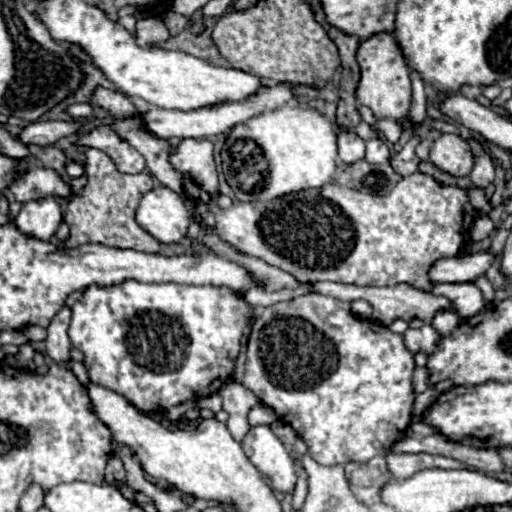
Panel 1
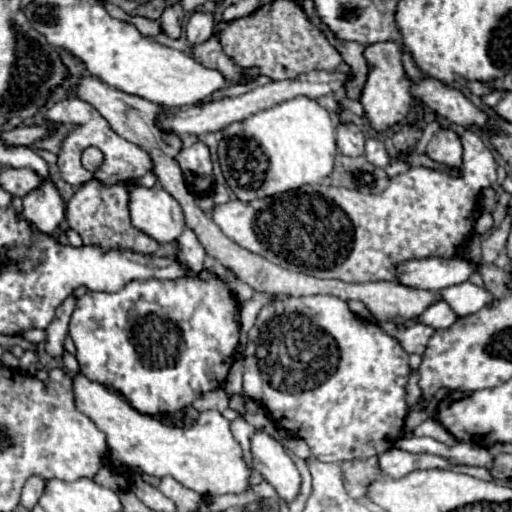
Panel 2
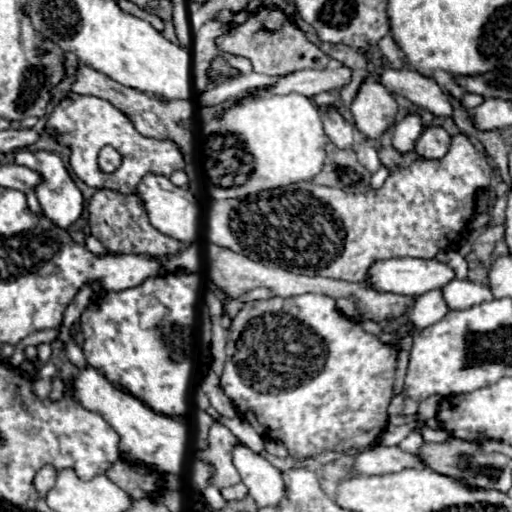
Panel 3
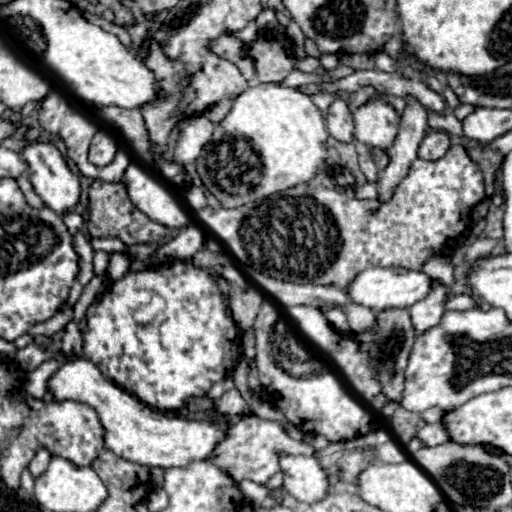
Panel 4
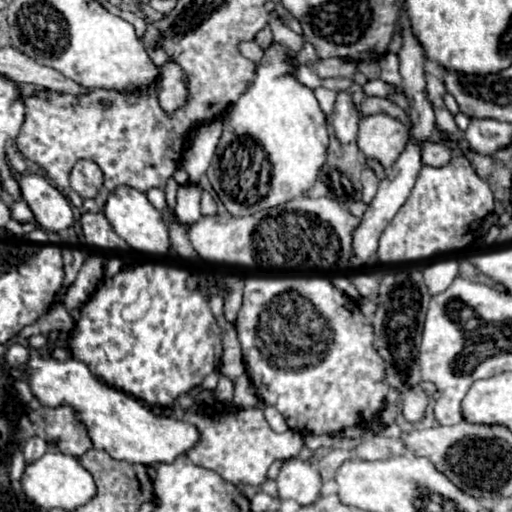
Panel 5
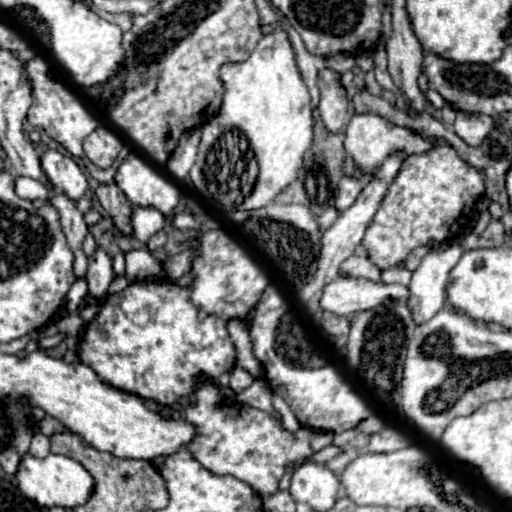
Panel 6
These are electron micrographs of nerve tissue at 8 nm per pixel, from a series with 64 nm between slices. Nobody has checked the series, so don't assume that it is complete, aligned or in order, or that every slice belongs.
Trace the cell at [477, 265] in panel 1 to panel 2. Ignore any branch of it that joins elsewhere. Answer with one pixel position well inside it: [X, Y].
[424, 274]

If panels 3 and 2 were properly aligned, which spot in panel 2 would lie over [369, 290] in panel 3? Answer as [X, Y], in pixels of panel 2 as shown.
[376, 290]

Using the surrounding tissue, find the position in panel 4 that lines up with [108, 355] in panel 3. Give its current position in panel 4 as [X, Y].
[105, 346]

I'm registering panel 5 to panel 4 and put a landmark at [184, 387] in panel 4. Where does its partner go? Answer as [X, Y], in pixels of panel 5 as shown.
[176, 383]

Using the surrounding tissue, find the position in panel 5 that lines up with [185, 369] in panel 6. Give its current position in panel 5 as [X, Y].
[176, 365]

